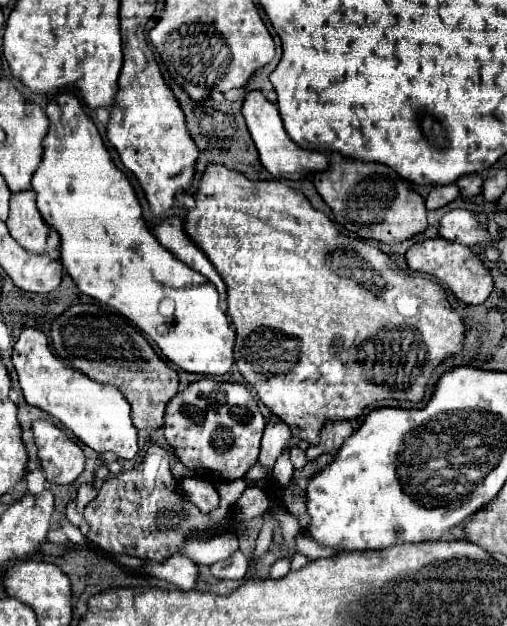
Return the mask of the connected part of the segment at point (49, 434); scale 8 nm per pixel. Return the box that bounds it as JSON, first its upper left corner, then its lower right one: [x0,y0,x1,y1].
[33,421,85,485]

